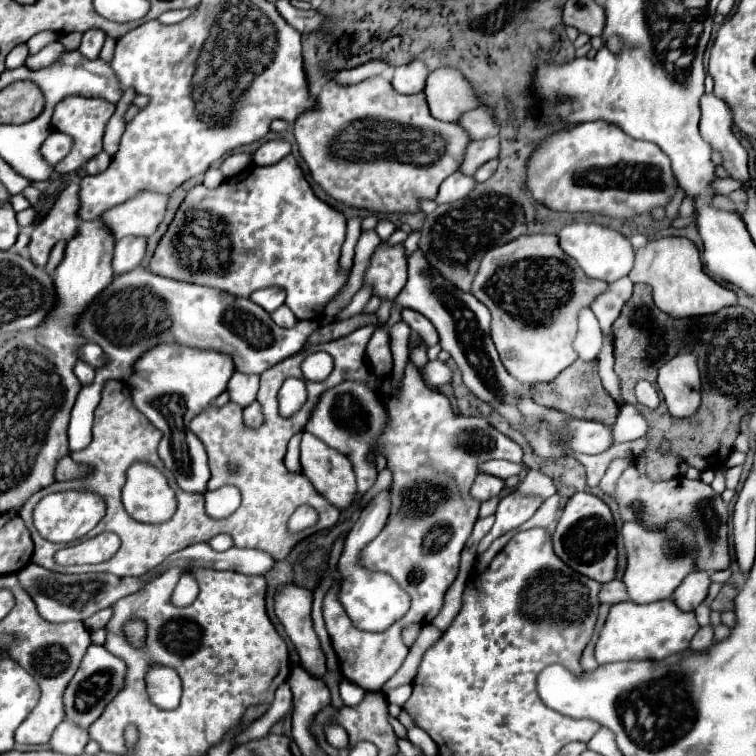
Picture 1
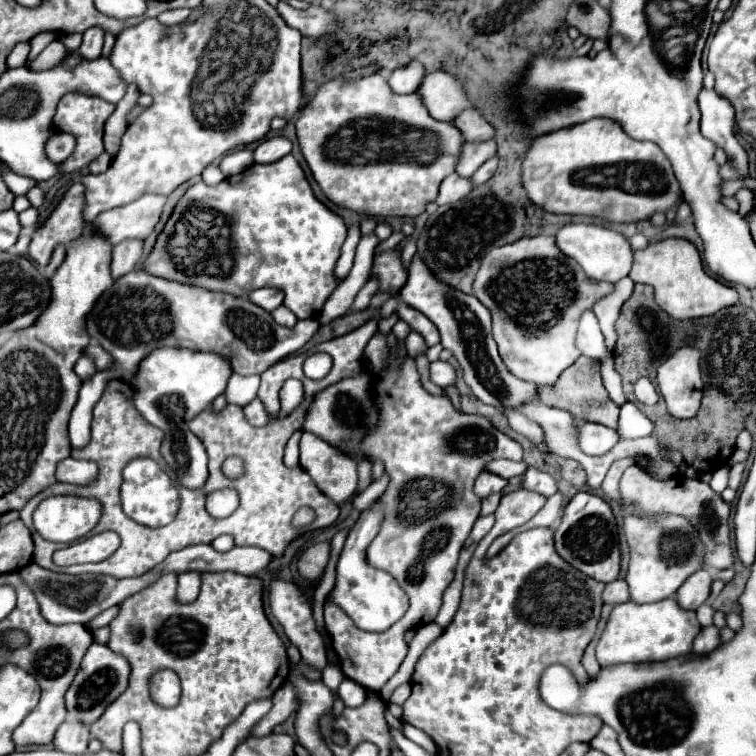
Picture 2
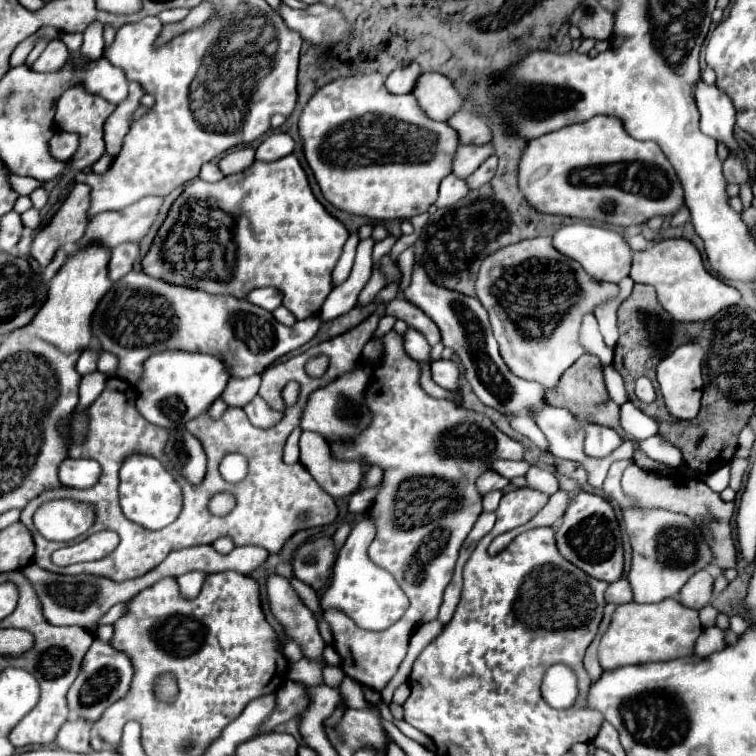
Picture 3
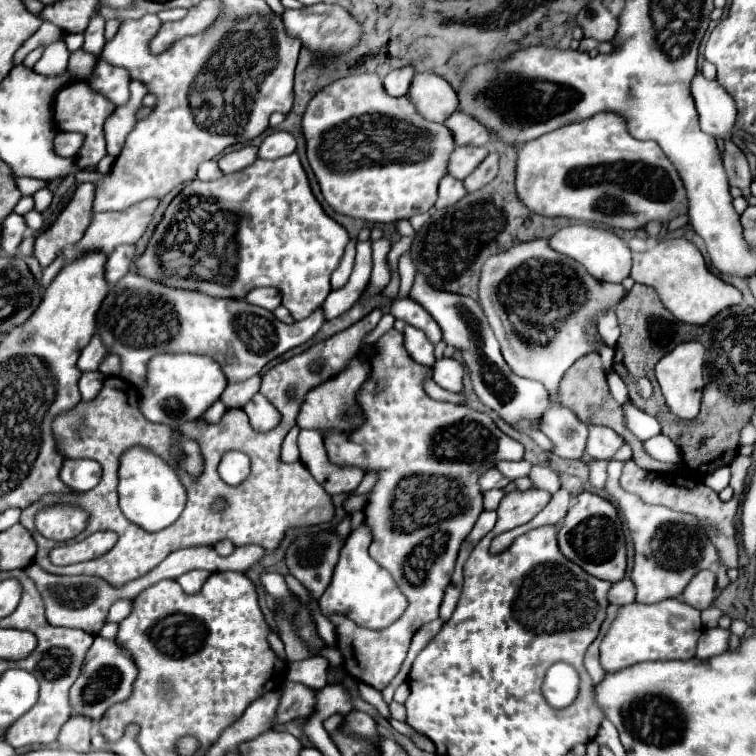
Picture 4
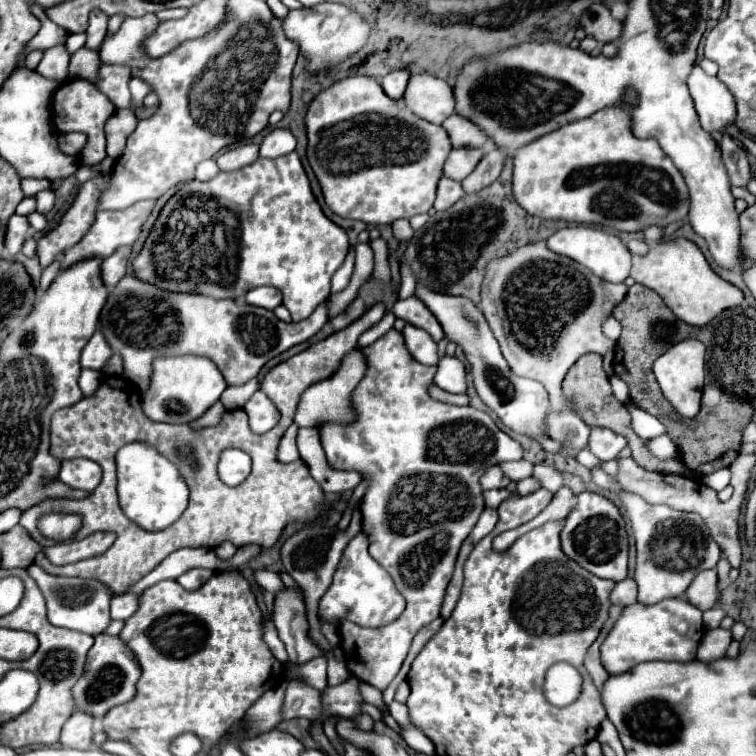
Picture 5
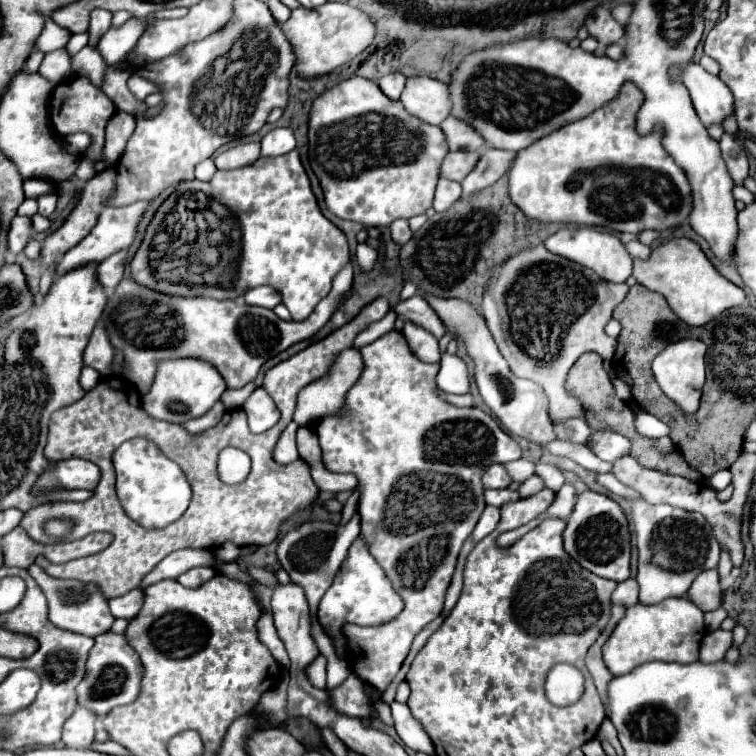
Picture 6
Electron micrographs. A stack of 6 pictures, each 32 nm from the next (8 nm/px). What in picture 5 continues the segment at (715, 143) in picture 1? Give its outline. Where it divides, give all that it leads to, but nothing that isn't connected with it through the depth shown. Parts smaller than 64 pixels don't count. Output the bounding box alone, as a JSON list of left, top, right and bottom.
[686,66,734,132]

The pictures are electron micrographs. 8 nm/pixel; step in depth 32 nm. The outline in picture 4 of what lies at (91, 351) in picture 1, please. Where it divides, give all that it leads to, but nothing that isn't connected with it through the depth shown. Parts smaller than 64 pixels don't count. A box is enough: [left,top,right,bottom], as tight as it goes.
[100,354,120,376]

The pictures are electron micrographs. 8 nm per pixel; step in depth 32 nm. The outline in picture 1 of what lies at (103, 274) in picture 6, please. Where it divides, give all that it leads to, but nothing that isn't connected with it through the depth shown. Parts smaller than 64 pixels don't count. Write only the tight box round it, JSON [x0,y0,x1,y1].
[112,236,146,276]

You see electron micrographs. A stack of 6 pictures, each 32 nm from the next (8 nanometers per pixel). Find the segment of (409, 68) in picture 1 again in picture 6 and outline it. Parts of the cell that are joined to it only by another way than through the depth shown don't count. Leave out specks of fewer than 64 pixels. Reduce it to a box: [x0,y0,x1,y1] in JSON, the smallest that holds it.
[378,74,406,100]

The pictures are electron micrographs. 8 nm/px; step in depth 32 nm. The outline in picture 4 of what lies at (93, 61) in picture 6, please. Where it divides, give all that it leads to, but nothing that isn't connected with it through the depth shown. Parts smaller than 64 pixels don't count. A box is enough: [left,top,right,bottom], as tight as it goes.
[68,50,98,78]

